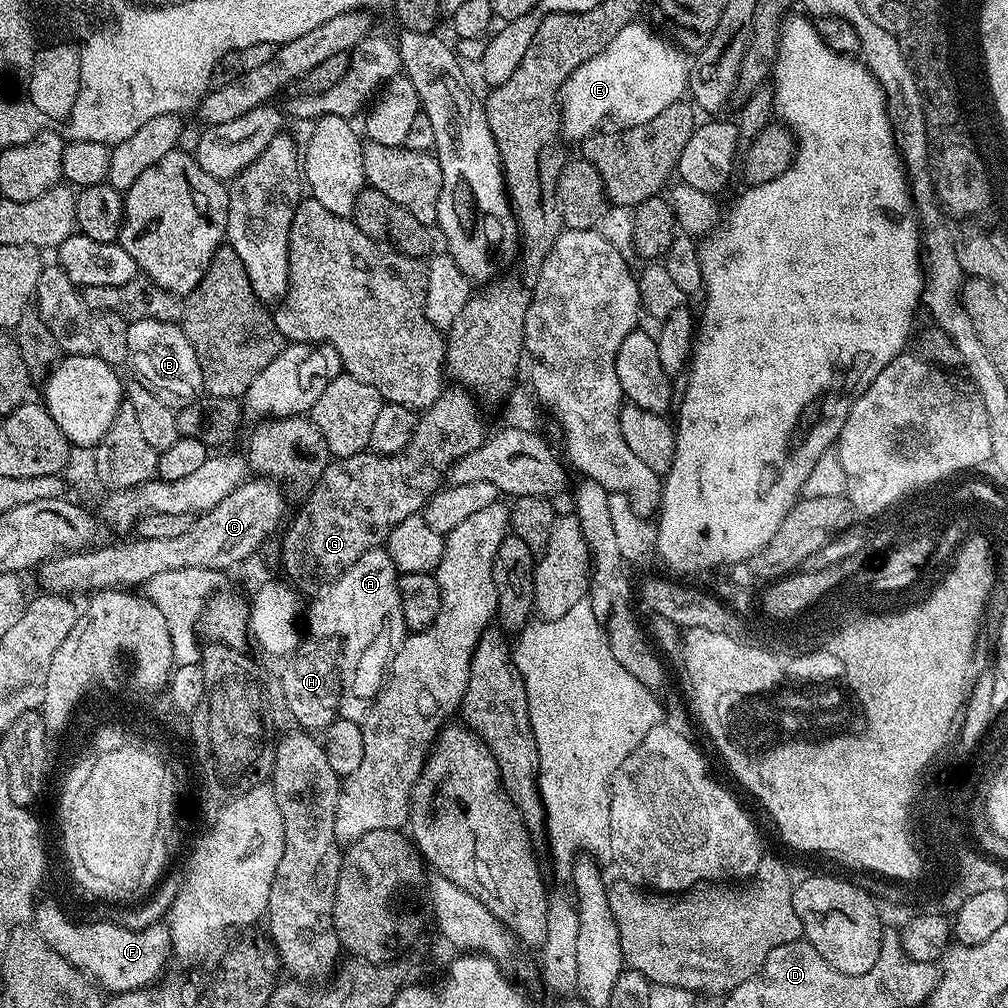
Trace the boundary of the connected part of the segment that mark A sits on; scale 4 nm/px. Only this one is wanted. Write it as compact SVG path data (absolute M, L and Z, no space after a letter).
M383 547L372 548L369 552L362 554L360 558L353 565L349 566L345 572L337 577L332 583L319 593L320 597L313 602L312 605L307 605L306 608L306 628L308 628L313 637L316 638L335 638L338 641L338 659L340 661L340 678L342 681L342 696L346 701L347 715L352 718L359 717L365 711L367 705L371 704L376 699L376 695L380 693L380 689L386 679L388 665L392 659L392 653L396 651L399 644L404 641L406 629L404 626L404 619L402 618L402 598L398 598L398 569L396 564L390 558L390 554Z

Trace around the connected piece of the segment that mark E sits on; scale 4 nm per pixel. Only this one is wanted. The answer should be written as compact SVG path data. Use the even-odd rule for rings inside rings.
M641 22L627 24L594 58L590 58L560 91L560 127L565 141L583 142L607 116L625 125L641 124L685 95L690 60L675 43L663 40Z

